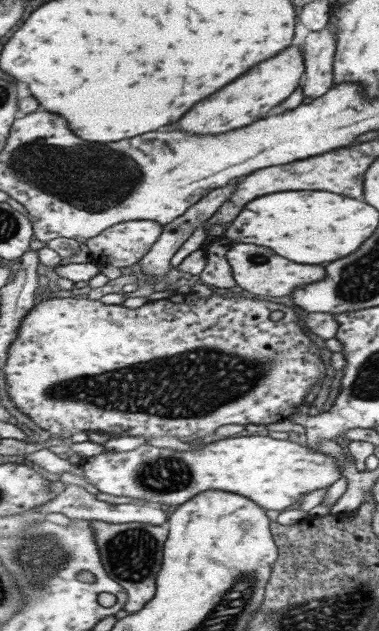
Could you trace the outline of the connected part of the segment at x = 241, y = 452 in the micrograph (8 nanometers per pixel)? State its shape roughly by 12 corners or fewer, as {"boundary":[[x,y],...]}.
{"boundary":[[287,439],[83,457],[101,493],[177,507],[196,493],[283,511],[341,479]]}

